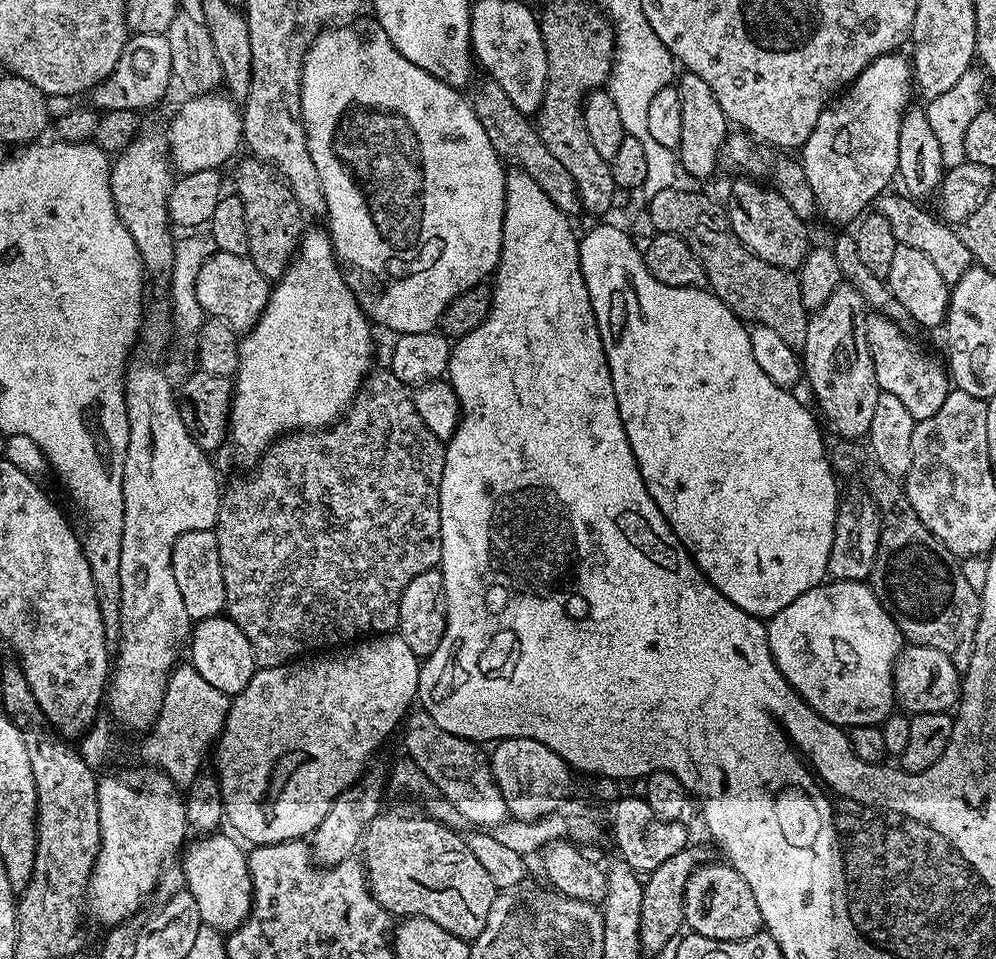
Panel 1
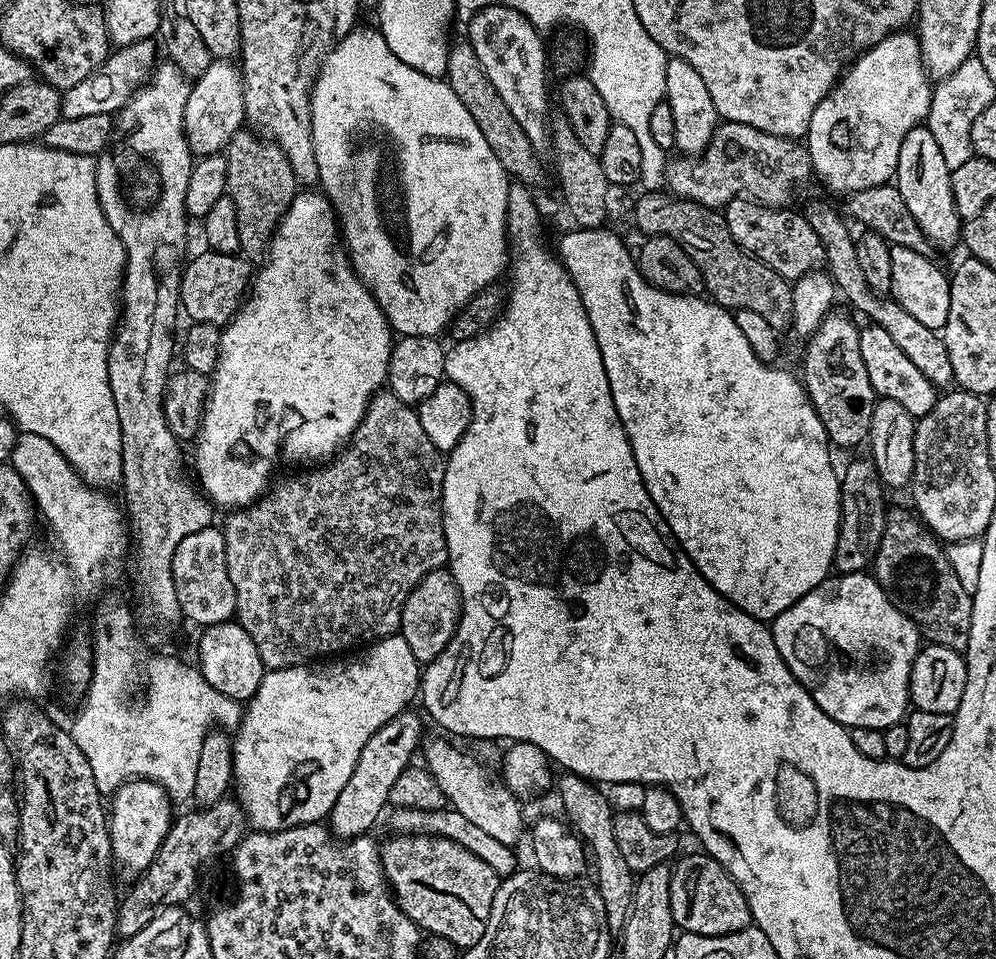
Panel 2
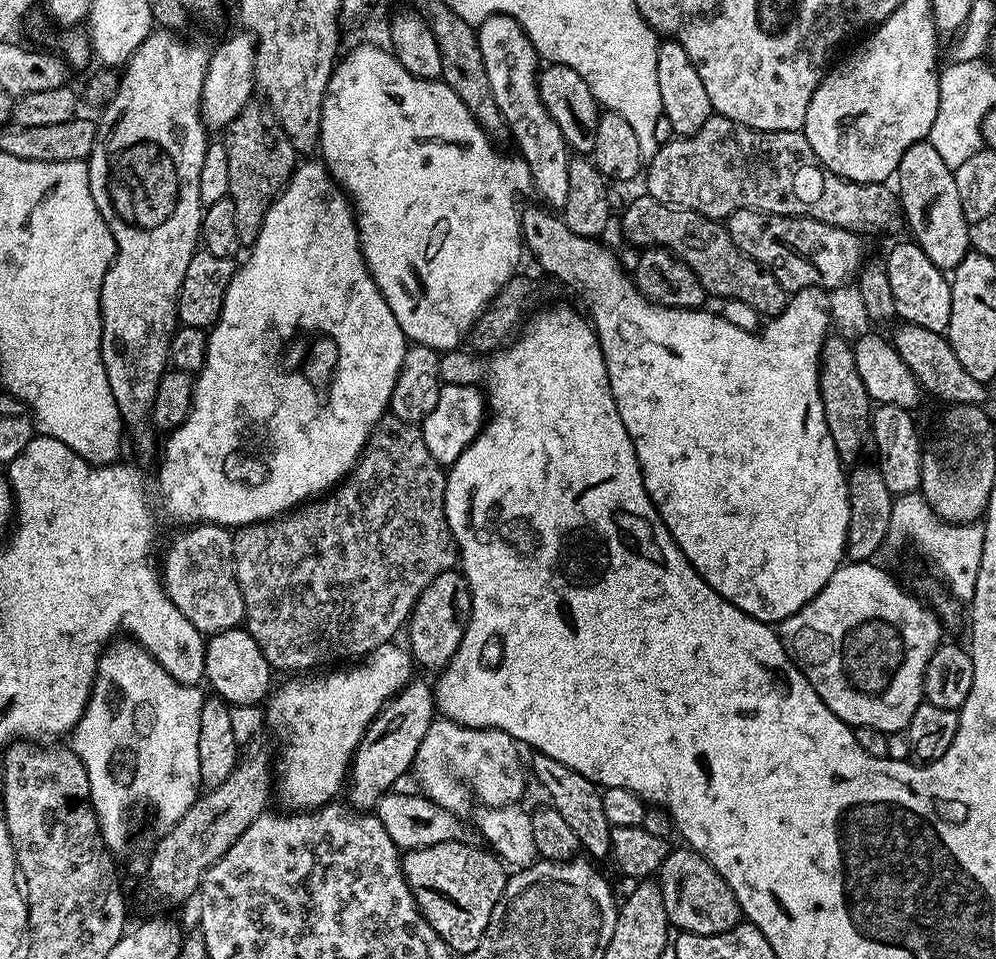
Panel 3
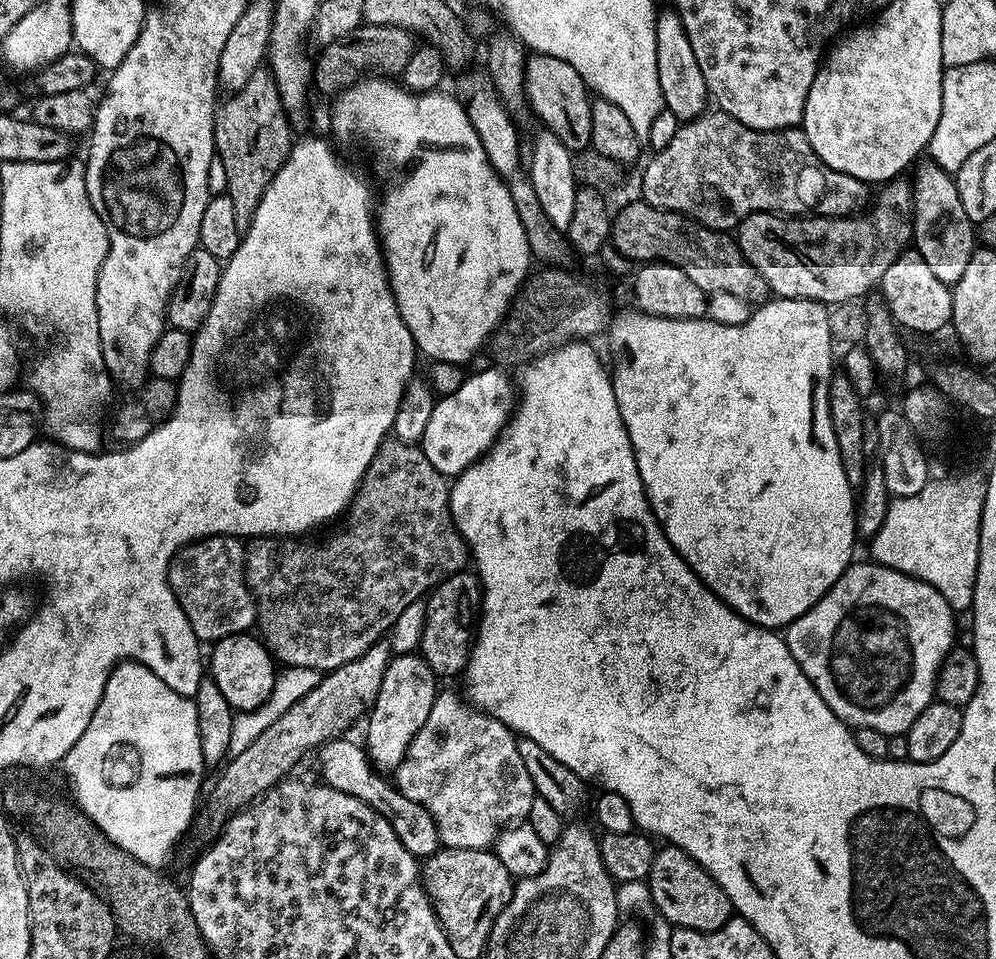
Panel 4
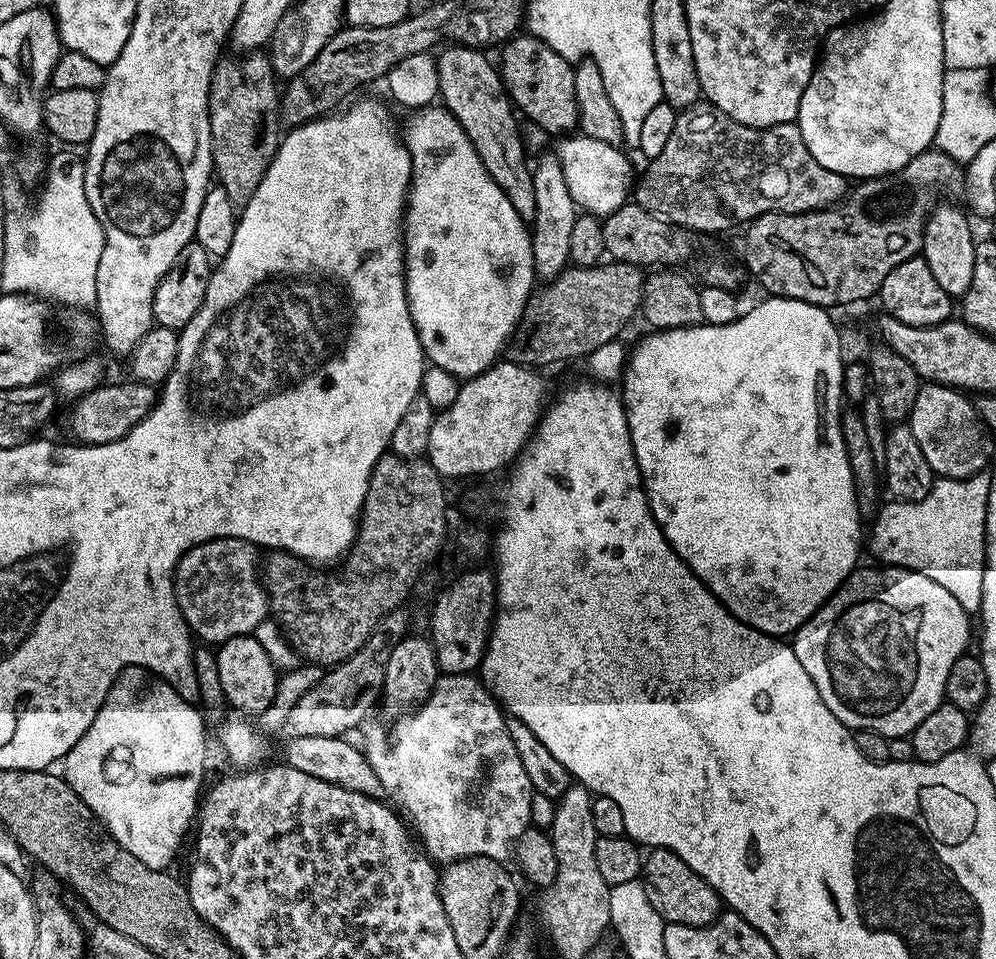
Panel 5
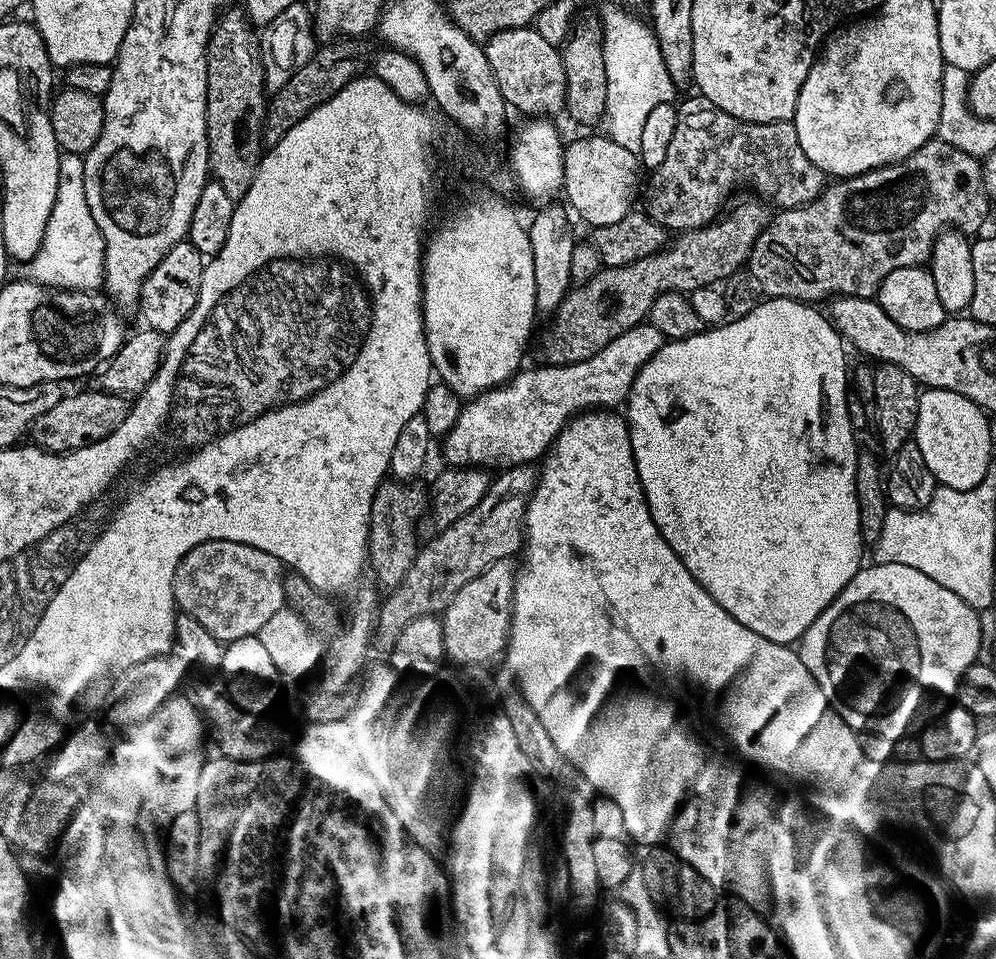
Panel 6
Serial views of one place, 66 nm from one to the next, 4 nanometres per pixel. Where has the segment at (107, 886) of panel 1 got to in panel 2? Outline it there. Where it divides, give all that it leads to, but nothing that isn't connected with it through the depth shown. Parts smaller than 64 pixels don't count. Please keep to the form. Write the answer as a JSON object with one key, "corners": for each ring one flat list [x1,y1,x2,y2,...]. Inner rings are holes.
{"corners":[[129,780,110,796,108,833,112,858,117,865,128,864,130,871,141,874,151,866,163,839,174,821,174,801,168,791,153,780]]}

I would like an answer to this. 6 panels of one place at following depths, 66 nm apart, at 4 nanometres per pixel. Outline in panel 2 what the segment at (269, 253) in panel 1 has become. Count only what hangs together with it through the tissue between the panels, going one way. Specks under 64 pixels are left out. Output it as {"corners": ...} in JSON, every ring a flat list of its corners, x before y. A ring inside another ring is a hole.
{"corners":[[241,130,234,134,226,149,228,169,226,184,228,197,238,210,238,234,240,252,249,261,263,261,272,243,272,235,292,199,298,191,298,181,286,154,267,138,261,138,255,131]]}

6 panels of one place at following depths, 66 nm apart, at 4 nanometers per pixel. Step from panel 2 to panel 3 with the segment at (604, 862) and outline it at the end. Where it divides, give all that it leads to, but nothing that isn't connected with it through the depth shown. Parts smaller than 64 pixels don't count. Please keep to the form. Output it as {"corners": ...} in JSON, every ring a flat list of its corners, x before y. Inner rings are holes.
{"corners":[[533,755,532,768,530,764,530,772,536,775,538,783,544,787,544,792,548,795,547,803,552,806,558,814,562,814,562,819,574,830,577,835,579,847,587,853,589,857,597,858,596,856,607,857,612,850,612,829,611,824,606,820,605,811,602,810,601,789,594,783,593,780,588,780,582,774,578,774,578,770,570,770,570,766,562,766,562,762,558,762,549,756]]}

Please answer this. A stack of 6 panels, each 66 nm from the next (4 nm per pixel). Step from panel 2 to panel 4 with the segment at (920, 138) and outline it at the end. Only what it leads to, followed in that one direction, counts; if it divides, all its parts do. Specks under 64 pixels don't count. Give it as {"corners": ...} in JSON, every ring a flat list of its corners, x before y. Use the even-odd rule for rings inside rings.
{"corners":[[924,158,915,165,910,183,912,239,915,251,922,254,926,266,930,266,932,273,943,284,956,284,966,271,966,266,970,266,972,253,978,247,978,236,971,218,966,214,966,210,962,210,962,198,958,198,955,179,931,158]]}

